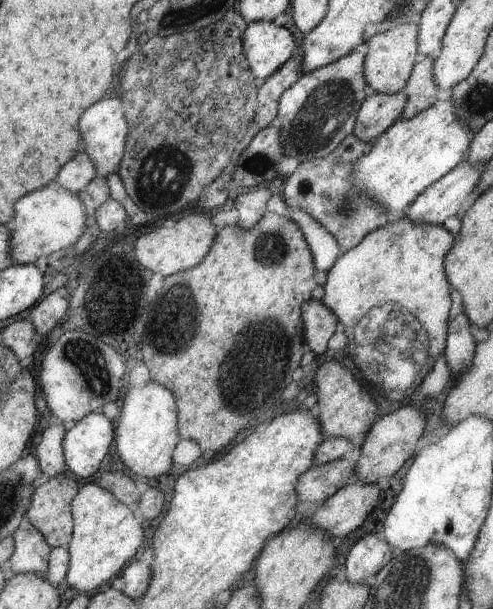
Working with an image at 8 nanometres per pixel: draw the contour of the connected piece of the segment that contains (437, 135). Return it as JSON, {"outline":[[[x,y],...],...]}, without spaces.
{"outline":[[[447,94],[442,95],[434,105],[419,115],[411,119],[401,117],[398,122],[393,123],[388,131],[374,141],[371,151],[353,165],[351,179],[357,187],[361,187],[361,191],[365,191],[365,195],[371,195],[373,199],[377,197],[385,205],[385,211],[389,211],[394,217],[401,215],[403,209],[415,201],[427,187],[439,181],[465,159],[473,135],[469,127],[465,127],[465,123],[457,119],[453,101]]]}

